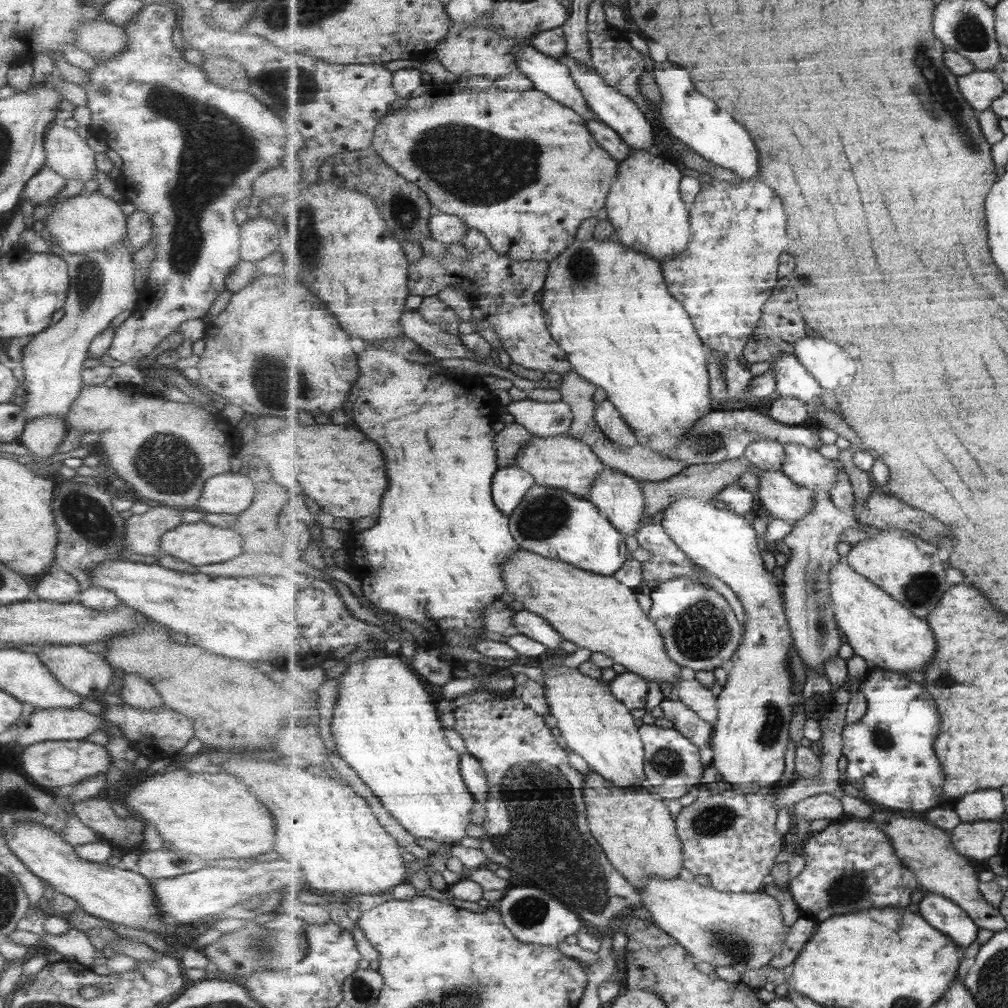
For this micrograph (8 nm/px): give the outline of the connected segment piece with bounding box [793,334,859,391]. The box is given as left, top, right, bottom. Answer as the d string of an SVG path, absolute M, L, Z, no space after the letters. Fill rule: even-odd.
M810 334L796 342L793 354L799 357L823 388L833 391L837 388L849 388L855 382L859 364L857 360L849 358L849 354L835 342L815 338L815 334Z

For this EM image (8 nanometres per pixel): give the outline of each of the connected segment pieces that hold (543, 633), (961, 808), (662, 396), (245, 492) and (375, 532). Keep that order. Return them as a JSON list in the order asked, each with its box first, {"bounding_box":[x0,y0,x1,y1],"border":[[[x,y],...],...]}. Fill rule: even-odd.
[{"bounding_box":[514,609,563,653],"border":[[[524,609],[523,611],[515,612],[514,621],[519,633],[541,642],[547,649],[553,649],[556,653],[561,652],[563,636],[551,626],[548,620],[539,616],[539,614]]]},{"bounding_box":[952,789,1006,822],"border":[[[985,789],[965,795],[952,803],[961,822],[1005,819],[1006,804],[999,789]]]},{"bounding_box":[540,238,715,455],"border":[[[592,238],[587,241],[575,241],[561,256],[550,262],[540,303],[545,309],[545,316],[552,337],[561,345],[561,348],[565,349],[571,365],[573,365],[573,371],[576,371],[583,378],[598,386],[599,389],[605,390],[608,399],[619,409],[623,420],[629,424],[636,434],[637,432],[644,434],[648,440],[646,445],[655,452],[671,455],[670,452],[680,443],[682,436],[698,420],[701,420],[702,416],[707,416],[714,411],[715,404],[713,404],[714,398],[712,397],[708,370],[708,347],[700,337],[700,333],[696,329],[689,311],[680,300],[677,300],[676,296],[669,292],[662,263],[655,260],[652,256],[643,252],[637,252],[635,248],[625,246],[616,238],[611,240]]]},{"bounding_box":[195,471,254,514],"border":[[[243,471],[216,474],[203,483],[195,509],[207,514],[239,514],[253,498],[254,483]]]},{"bounding_box":[345,335,520,661],"border":[[[404,335],[380,344],[365,342],[365,348],[359,353],[361,376],[352,388],[345,412],[357,420],[359,430],[383,448],[391,486],[385,494],[376,523],[356,534],[357,551],[353,558],[357,565],[353,570],[361,578],[364,595],[369,601],[373,600],[375,608],[415,620],[431,632],[455,630],[455,634],[435,634],[439,636],[439,640],[433,642],[439,646],[437,651],[441,652],[449,645],[469,647],[489,658],[513,661],[520,652],[506,642],[483,638],[467,642],[465,638],[479,636],[486,631],[481,626],[484,624],[485,609],[499,601],[501,594],[507,593],[501,565],[520,549],[510,531],[510,516],[497,508],[492,493],[494,476],[500,470],[496,447],[498,432],[493,430],[493,421],[499,417],[501,406],[488,379],[455,375],[441,366],[435,366],[435,356],[433,358],[421,349],[420,344]]]}]

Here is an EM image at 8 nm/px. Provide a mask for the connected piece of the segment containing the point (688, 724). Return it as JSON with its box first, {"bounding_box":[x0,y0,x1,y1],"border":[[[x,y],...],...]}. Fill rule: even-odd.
{"bounding_box":[658,699,714,749],"border":[[[663,699],[658,706],[664,717],[671,722],[671,725],[675,726],[691,740],[694,740],[700,749],[712,746],[714,726],[699,717],[699,714],[695,713],[683,702]]]}

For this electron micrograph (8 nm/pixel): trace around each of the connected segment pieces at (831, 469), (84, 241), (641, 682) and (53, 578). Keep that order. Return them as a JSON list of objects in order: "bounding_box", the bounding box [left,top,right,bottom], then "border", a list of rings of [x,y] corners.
[{"bounding_box":[783,442,839,490],"border":[[[798,442],[785,444],[786,459],[783,472],[797,484],[809,490],[826,490],[835,488],[839,480],[839,462],[829,460],[819,451],[807,448]]]},{"bounding_box":[38,192,126,255],"border":[[[81,192],[57,203],[46,221],[43,220],[38,227],[50,234],[52,243],[61,248],[61,252],[73,255],[115,247],[126,238],[125,221],[119,202],[97,192]]]},{"bounding_box":[609,670,649,709],"border":[[[626,670],[624,673],[617,674],[609,683],[613,696],[629,709],[645,709],[647,692],[649,692],[647,682],[647,679]]]},{"bounding_box":[31,564,79,604],"border":[[[52,564],[49,572],[43,575],[31,591],[31,598],[51,604],[71,604],[79,591],[79,584],[59,566]]]}]

